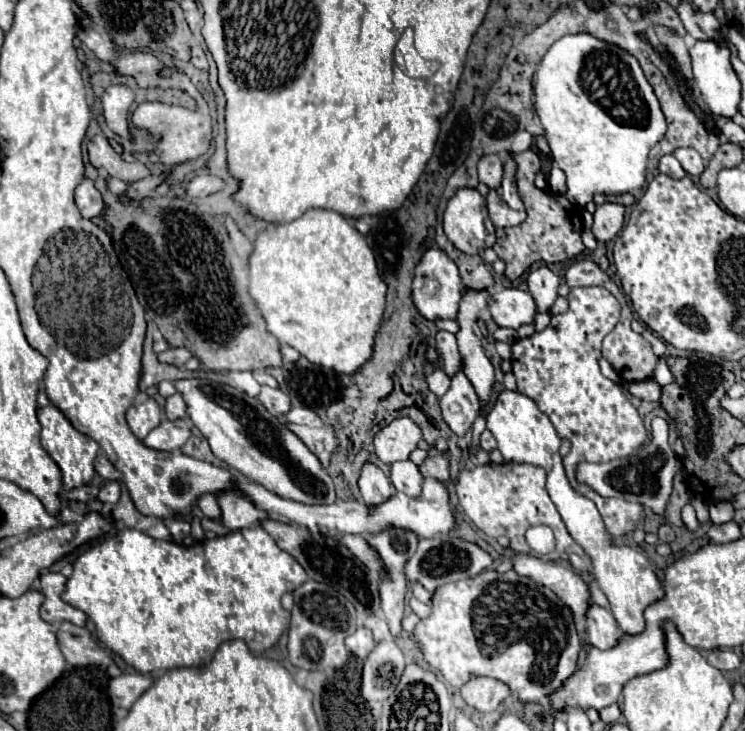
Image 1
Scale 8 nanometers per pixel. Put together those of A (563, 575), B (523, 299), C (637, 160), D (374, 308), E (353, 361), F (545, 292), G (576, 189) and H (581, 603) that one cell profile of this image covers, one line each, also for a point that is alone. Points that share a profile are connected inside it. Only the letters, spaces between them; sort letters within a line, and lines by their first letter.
A H
B
C G
D E
F

